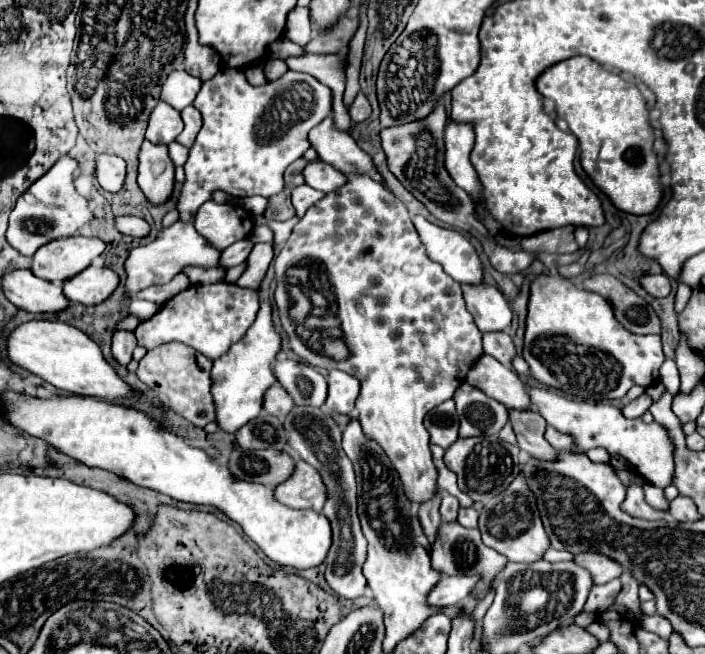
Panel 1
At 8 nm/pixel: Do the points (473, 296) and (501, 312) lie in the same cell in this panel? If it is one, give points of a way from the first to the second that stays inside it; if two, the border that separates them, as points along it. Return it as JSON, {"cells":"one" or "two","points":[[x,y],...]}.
{"cells":"one","points":[[487,306]]}

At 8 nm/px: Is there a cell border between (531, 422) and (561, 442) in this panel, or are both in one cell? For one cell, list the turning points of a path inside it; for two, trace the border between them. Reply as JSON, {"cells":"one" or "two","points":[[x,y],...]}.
{"cells":"two","points":[[546,425],[544,434],[545,439],[549,442],[549,445],[551,445],[551,447],[553,447],[553,449],[556,449],[559,453]]}

